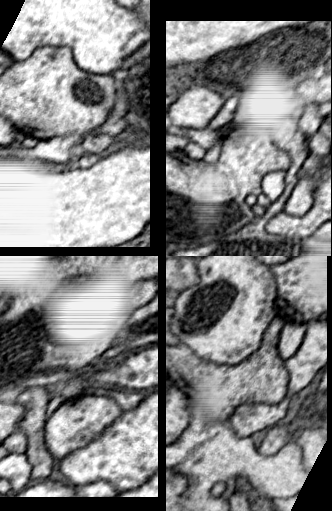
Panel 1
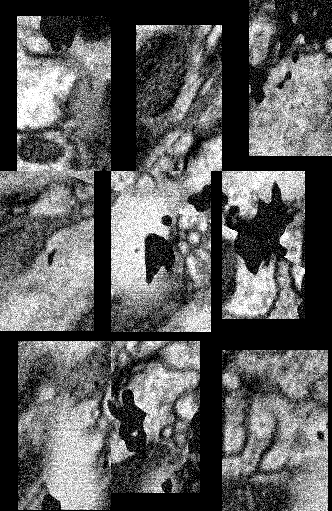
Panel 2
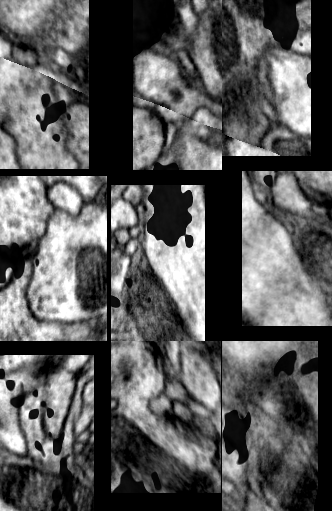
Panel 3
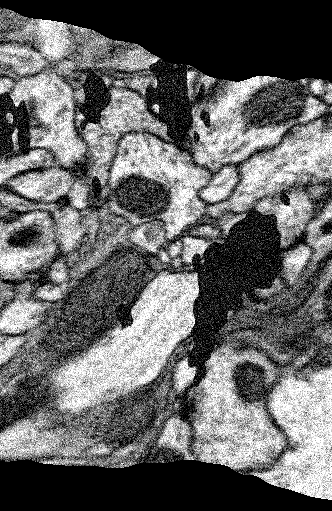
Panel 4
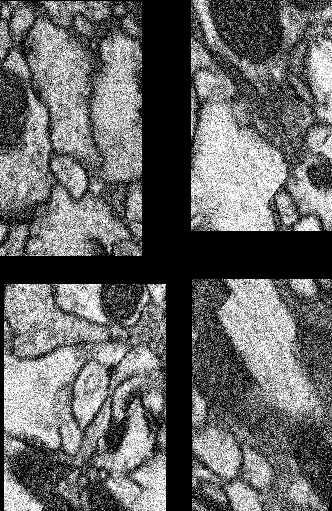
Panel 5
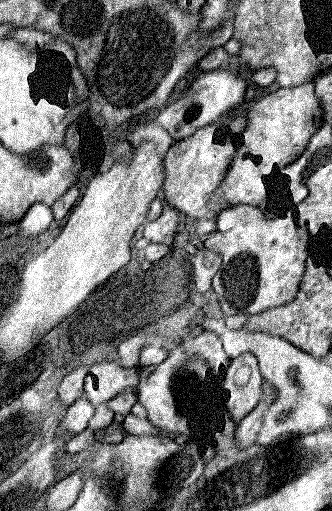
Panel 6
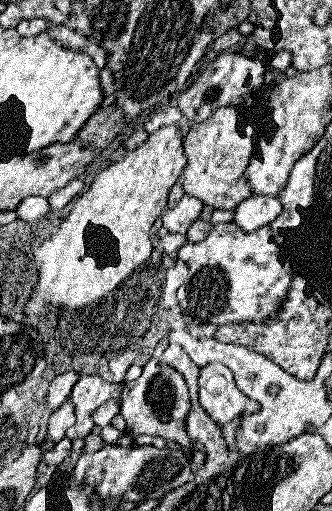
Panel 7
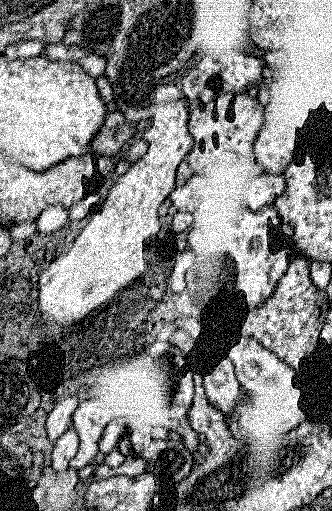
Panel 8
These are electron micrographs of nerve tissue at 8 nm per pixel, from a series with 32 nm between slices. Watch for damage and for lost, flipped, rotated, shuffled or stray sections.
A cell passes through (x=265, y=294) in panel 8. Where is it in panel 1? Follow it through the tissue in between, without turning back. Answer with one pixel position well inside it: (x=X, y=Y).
(x=225, y=317)

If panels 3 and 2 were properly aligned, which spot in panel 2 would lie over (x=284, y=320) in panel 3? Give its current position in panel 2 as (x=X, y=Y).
(x=45, y=319)

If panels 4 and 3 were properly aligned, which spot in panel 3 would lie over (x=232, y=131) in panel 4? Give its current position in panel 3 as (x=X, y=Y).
(x=17, y=199)

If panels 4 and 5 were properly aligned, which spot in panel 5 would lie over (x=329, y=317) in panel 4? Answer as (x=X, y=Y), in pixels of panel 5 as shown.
(x=263, y=57)

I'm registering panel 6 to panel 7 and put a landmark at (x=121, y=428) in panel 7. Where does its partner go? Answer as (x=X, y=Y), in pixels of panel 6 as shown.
(x=142, y=419)

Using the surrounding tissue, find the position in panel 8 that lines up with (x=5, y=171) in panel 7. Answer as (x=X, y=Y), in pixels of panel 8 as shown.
(x=24, y=181)

